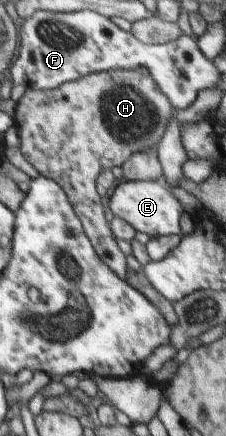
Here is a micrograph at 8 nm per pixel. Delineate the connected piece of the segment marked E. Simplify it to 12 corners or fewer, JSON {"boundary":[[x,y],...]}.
{"boundary":[[121,180],[106,207],[151,238],[179,234],[183,204],[161,181]]}

